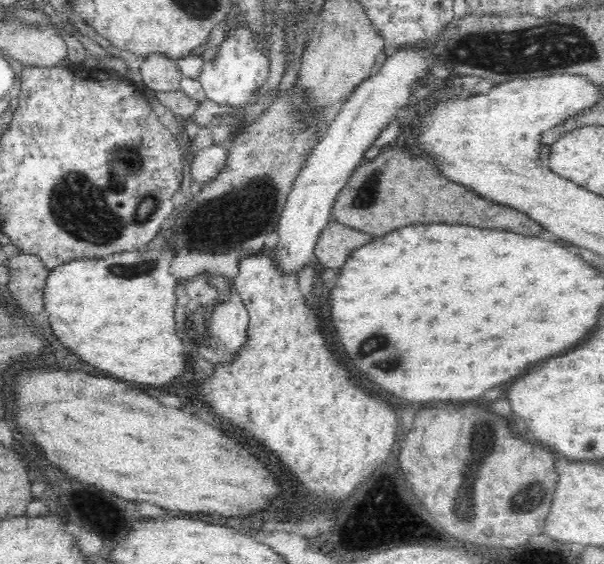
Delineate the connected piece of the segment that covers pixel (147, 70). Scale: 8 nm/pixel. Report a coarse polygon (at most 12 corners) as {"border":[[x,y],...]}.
{"border":[[154,53],[140,60],[145,86],[155,92],[180,89],[177,59]]}

